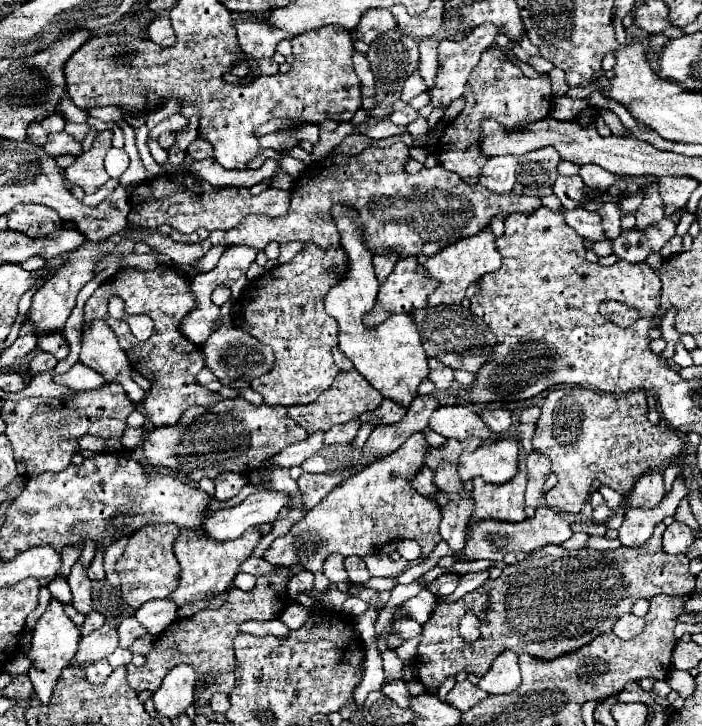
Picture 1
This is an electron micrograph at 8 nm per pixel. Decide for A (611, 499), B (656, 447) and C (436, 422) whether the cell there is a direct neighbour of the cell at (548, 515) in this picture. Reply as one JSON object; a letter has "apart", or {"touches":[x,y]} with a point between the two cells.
{"A":"apart","B":{"touches":[553,508]},"C":"apart"}

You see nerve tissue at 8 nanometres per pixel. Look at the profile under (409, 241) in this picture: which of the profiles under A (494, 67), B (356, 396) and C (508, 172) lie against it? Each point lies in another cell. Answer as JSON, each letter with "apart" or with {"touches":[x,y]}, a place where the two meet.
{"A":{"touches":[457,175]},"B":"apart","C":{"touches":[493,191]}}

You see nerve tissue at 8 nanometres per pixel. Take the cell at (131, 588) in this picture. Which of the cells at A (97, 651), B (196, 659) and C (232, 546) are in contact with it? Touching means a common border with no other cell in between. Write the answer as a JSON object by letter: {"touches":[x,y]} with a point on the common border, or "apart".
{"A":"apart","B":"apart","C":{"touches":[177,563]}}

